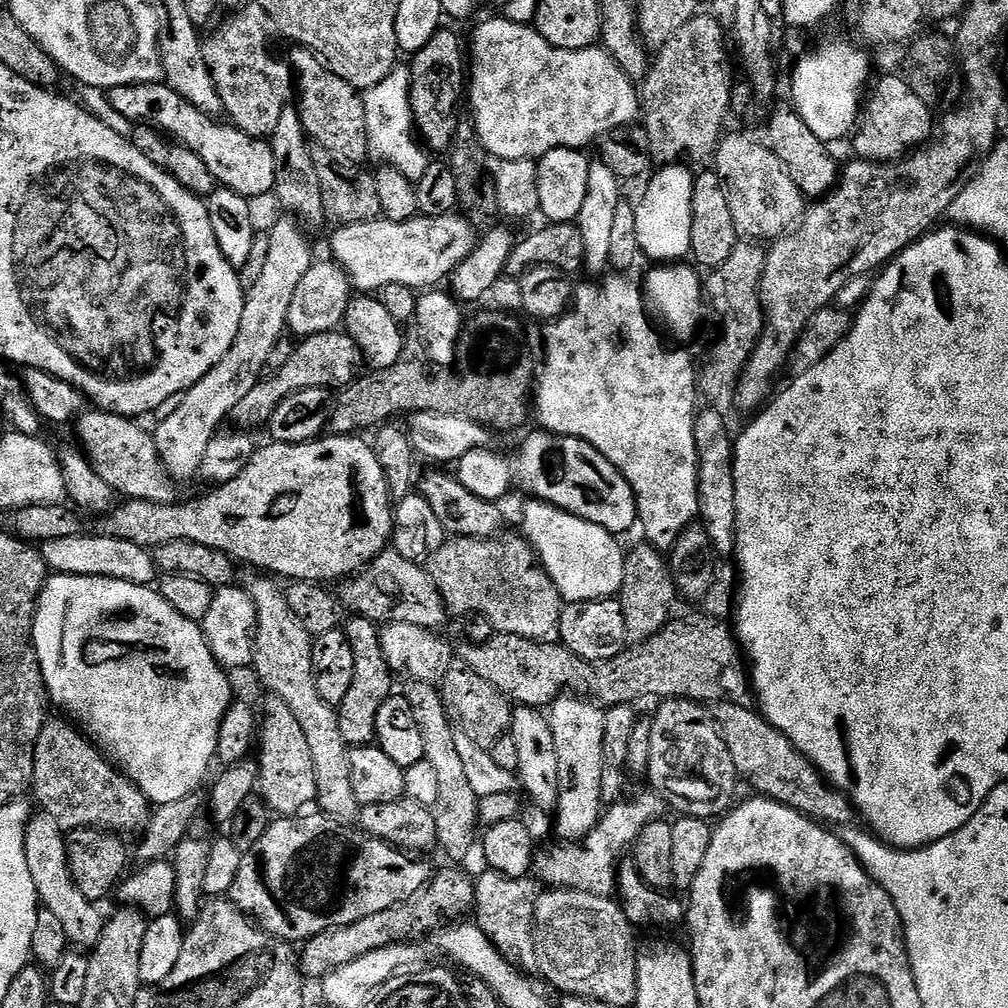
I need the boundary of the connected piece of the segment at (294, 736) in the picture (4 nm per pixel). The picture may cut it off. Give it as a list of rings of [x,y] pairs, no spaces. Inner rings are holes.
[[[277,696],[269,701],[258,728],[258,792],[273,813],[292,818],[303,813],[307,804],[317,803],[314,754],[310,742],[306,742],[306,733],[298,726],[298,718],[294,718],[294,710]]]

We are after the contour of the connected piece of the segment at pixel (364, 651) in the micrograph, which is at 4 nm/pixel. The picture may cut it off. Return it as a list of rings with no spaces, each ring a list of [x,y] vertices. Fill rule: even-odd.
[[[352,616],[347,621],[346,631],[348,641],[352,643],[356,662],[354,683],[350,686],[350,691],[346,693],[346,698],[342,698],[342,702],[338,706],[340,729],[344,741],[350,746],[368,746],[376,738],[378,710],[382,710],[382,704],[386,702],[388,696],[393,695],[392,679],[394,679],[394,673],[382,654],[380,628],[374,621],[361,616]]]

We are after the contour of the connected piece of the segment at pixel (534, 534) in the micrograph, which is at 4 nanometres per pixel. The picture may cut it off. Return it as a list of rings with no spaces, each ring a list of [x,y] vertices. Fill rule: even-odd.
[[[535,498],[524,508],[522,535],[567,603],[613,599],[625,582],[625,549],[602,526]]]

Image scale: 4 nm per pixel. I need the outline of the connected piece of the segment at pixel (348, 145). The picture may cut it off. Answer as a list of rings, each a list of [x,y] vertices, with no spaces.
[[[309,48],[291,49],[290,63],[294,73],[294,92],[298,97],[301,124],[313,145],[331,150],[349,162],[363,165],[369,159],[368,131],[366,130],[366,106],[361,89],[350,86],[346,78],[340,78]]]

